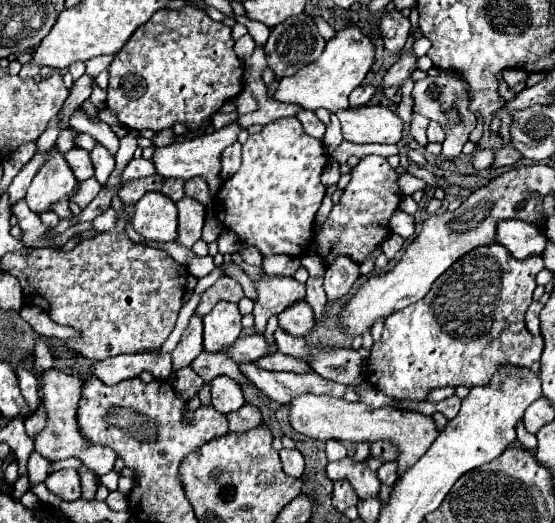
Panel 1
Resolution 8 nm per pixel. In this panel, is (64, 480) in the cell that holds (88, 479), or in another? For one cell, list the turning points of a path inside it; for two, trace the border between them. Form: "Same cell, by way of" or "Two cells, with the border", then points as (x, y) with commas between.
Two cells, with the border (77, 469), (78, 476), (80, 476), (82, 497)

